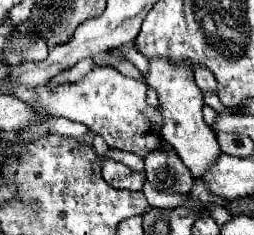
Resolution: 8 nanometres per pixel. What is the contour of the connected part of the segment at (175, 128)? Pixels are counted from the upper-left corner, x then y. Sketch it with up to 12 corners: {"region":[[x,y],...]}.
{"region":[[150,58],[162,138],[200,178],[220,156],[186,60]]}

